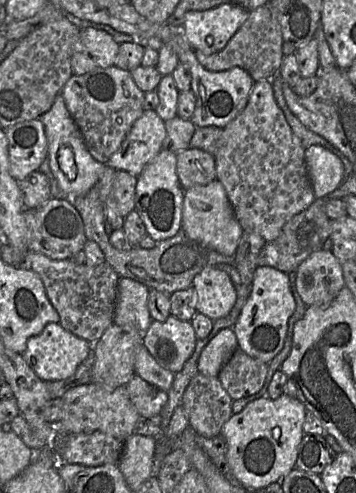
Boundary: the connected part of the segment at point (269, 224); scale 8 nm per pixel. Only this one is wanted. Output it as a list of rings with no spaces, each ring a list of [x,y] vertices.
[[[271,80],[254,83],[246,107],[223,128],[214,158],[216,179],[223,184],[242,229],[258,233],[266,242],[275,240],[283,226],[316,199],[306,164],[305,148],[296,139],[275,100]]]

